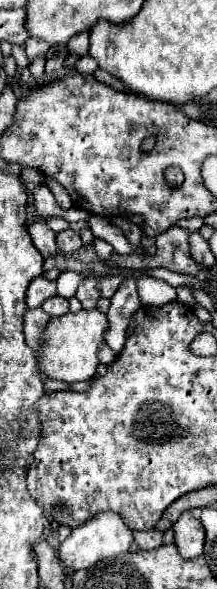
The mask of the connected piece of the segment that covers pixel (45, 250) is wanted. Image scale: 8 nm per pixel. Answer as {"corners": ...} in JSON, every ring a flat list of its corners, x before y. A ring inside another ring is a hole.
{"corners":[[36,220,36,222,30,222,28,224,28,232,30,232,30,238,34,242,34,246,38,248,38,252,48,258,48,256,54,256,58,250,56,250,56,234,48,228,48,224,44,220]]}

